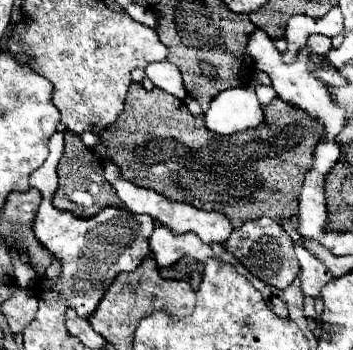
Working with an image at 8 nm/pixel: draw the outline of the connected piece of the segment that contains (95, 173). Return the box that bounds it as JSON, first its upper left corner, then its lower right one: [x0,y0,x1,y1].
[53,131,123,217]

